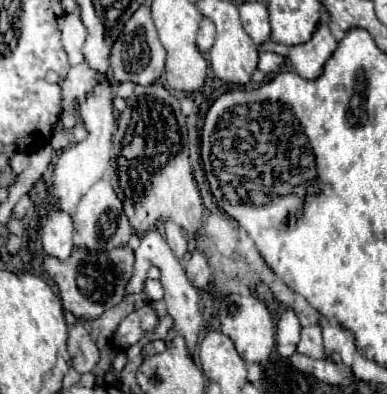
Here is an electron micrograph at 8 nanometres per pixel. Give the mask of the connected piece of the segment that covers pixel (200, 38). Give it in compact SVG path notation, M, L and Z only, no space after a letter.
M203 18L199 26L199 34L197 34L197 46L201 52L209 52L213 42L215 42L215 26L209 18Z

